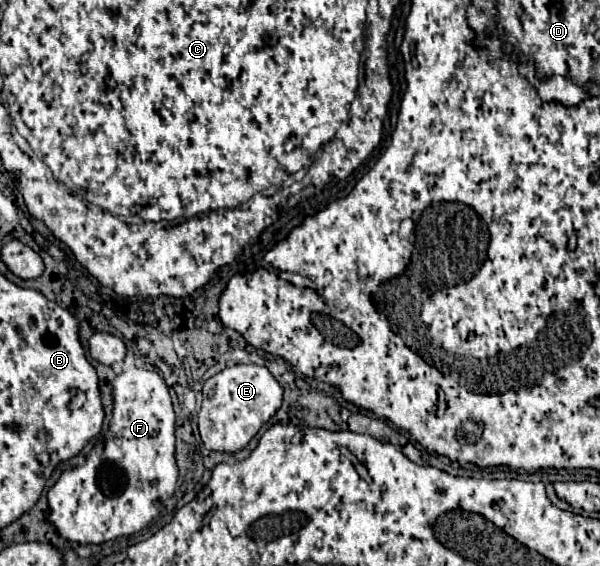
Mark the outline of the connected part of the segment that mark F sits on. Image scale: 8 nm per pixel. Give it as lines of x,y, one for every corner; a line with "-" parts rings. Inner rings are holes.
131,369
115,375
111,387
113,411
107,431
111,439
105,439
103,453
91,451
83,465
63,471
47,491
45,521
55,525
63,539
77,543
105,543
141,531
177,489
176,416
163,377
155,371
-
137,477
141,489
135,489

